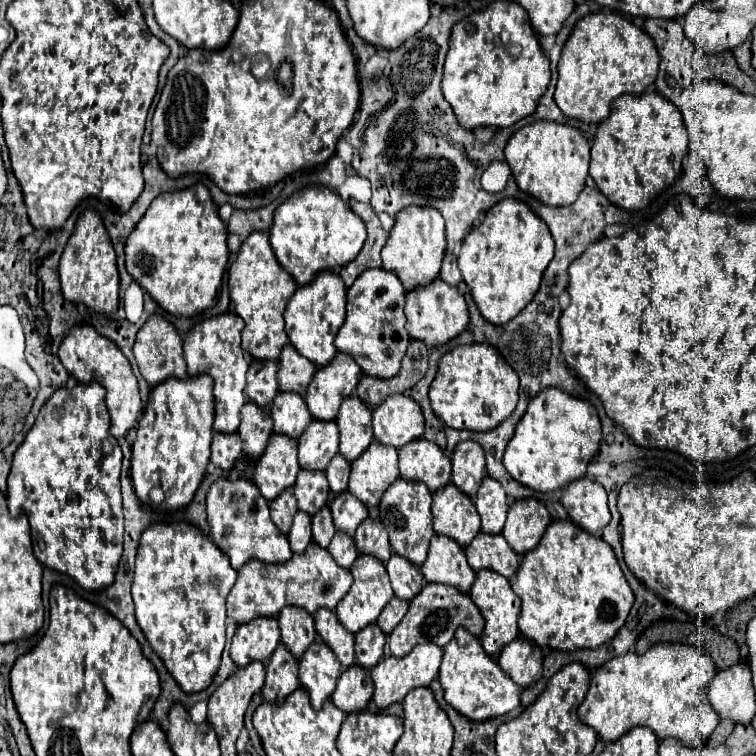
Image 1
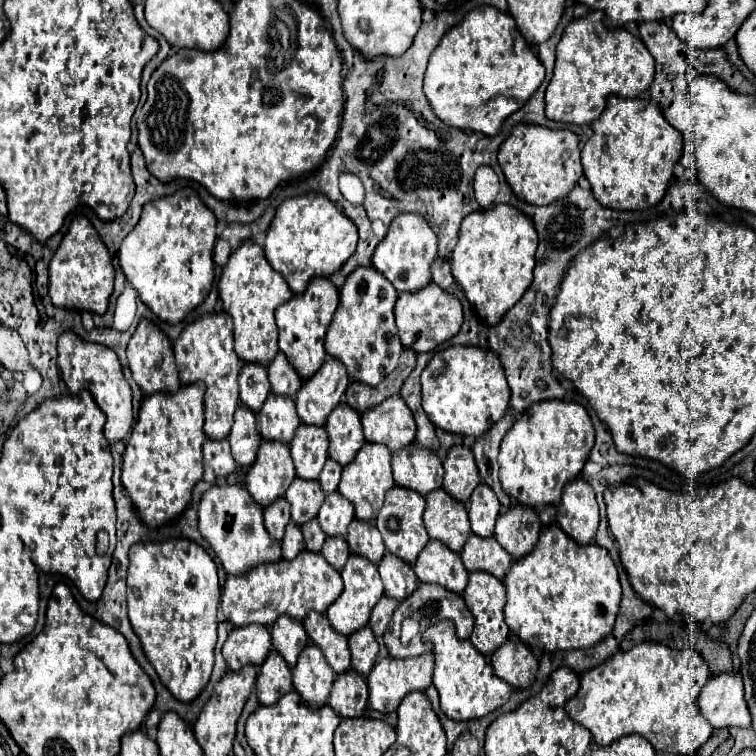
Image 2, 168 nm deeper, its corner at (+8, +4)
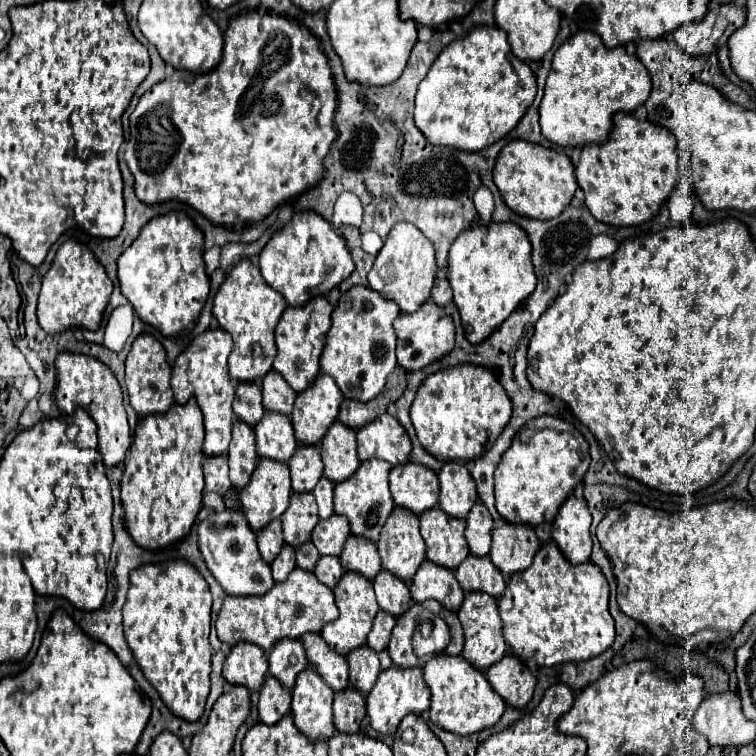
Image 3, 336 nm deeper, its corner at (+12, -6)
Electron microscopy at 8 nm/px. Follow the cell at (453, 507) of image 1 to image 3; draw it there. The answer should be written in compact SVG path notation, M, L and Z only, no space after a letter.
M440 508L426 510L420 516L420 532L426 542L426 560L456 570L470 554L464 538L464 520L444 514Z

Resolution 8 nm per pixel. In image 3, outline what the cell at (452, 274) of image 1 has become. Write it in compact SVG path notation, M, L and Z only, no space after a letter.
M436 278L434 288L432 288L432 302L436 302L438 306L446 306L452 300L452 288L448 284L448 280L440 280Z

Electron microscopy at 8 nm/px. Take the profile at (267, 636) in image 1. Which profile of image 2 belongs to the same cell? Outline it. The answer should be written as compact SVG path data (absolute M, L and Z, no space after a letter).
M252 624L248 628L232 628L222 646L224 660L232 670L240 670L246 664L260 666L272 648L268 628Z

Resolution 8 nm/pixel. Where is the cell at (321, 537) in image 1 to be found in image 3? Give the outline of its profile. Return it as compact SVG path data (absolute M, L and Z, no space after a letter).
M304 542L302 546L296 548L296 566L306 570L306 572L314 570L318 558L320 558L320 554L312 542Z

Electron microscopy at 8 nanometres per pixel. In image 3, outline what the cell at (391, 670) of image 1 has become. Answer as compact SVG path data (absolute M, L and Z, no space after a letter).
M388 668L382 670L372 692L366 698L370 726L380 734L394 734L406 714L422 714L430 708L430 690L422 678L422 668Z

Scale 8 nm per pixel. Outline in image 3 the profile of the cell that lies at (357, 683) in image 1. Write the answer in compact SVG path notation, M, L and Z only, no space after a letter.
M352 686L334 696L334 726L338 732L354 734L366 716L366 698Z

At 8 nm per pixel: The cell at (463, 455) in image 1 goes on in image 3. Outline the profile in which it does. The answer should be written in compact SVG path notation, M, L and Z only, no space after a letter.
M446 462L440 478L440 508L452 518L466 518L478 500L474 478L460 462Z

